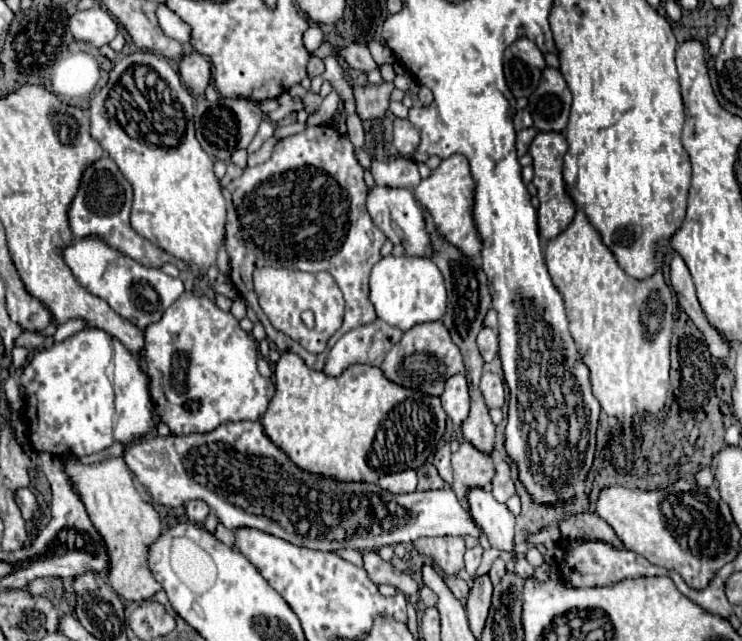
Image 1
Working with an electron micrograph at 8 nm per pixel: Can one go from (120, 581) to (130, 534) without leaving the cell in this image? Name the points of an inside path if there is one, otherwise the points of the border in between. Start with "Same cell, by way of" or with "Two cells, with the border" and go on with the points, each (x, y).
Same cell, by way of (130, 559)

